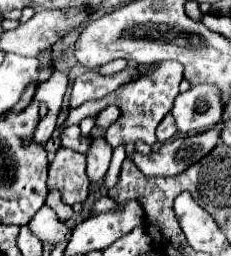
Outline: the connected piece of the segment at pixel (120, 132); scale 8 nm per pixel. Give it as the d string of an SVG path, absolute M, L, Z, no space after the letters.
M158 62L158 64L152 64L152 68L144 76L140 76L138 80L134 80L134 82L130 82L126 86L120 86L118 90L114 90L112 94L108 94L108 96L104 96L100 100L88 101L77 108L70 109L63 128L65 129L71 125L79 125L84 118L92 116L93 111L101 109L101 105L103 104L116 104L122 114L108 128L108 134L106 134L108 144L110 146L124 146L128 142L132 142L132 144L146 142L146 144L152 146L156 142L154 130L160 124L160 120L170 112L172 102L178 96L180 82L182 82L182 66L178 62Z

